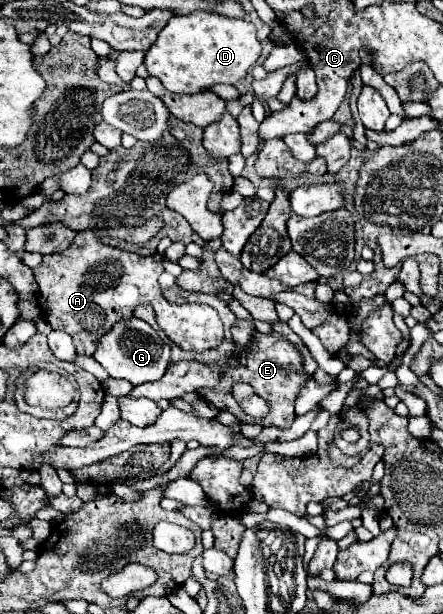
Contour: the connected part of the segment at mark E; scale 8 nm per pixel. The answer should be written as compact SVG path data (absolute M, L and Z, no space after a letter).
M256 332L256 340L252 342L250 350L242 354L242 358L238 362L238 368L230 368L222 376L222 380L218 382L218 386L204 388L198 394L204 400L212 402L218 410L228 410L234 416L242 418L242 410L236 404L236 400L232 398L232 386L236 382L250 384L256 390L256 394L260 394L260 398L268 400L268 404L270 404L270 416L266 416L262 422L264 424L276 424L276 426L284 428L284 426L290 426L294 422L294 400L296 400L300 388L308 380L308 376L302 372L302 364L300 362L302 362L302 356L298 354L298 350L286 338L282 338L276 332L270 334L270 336Z

